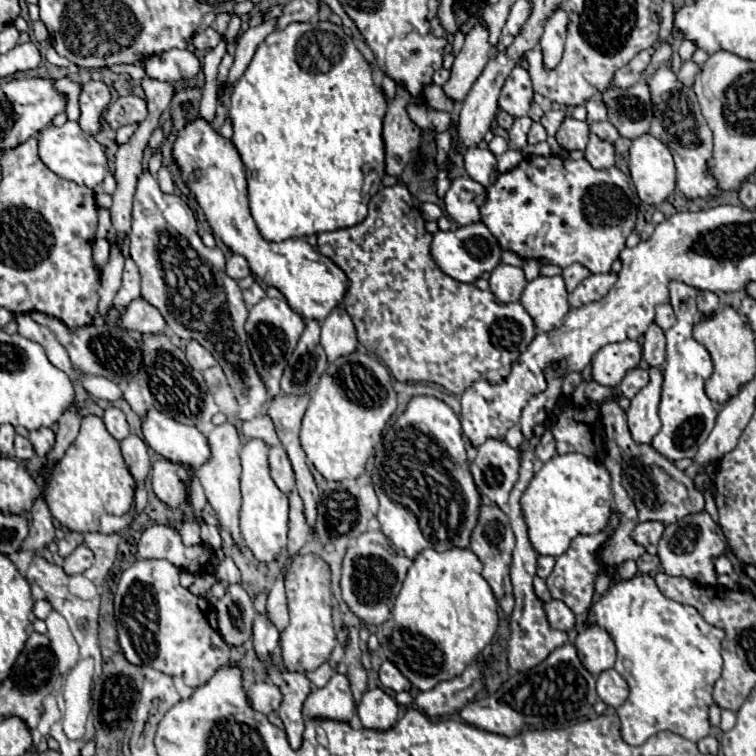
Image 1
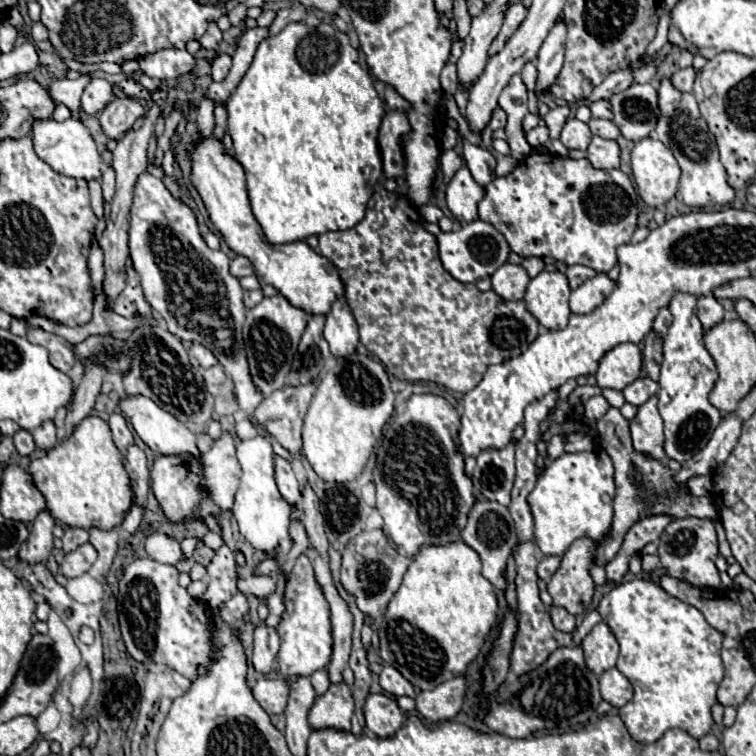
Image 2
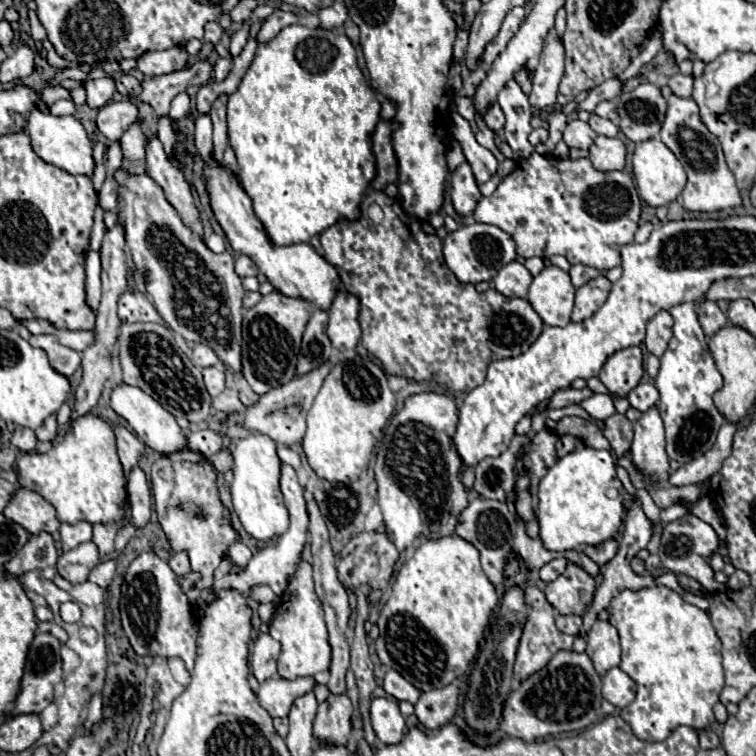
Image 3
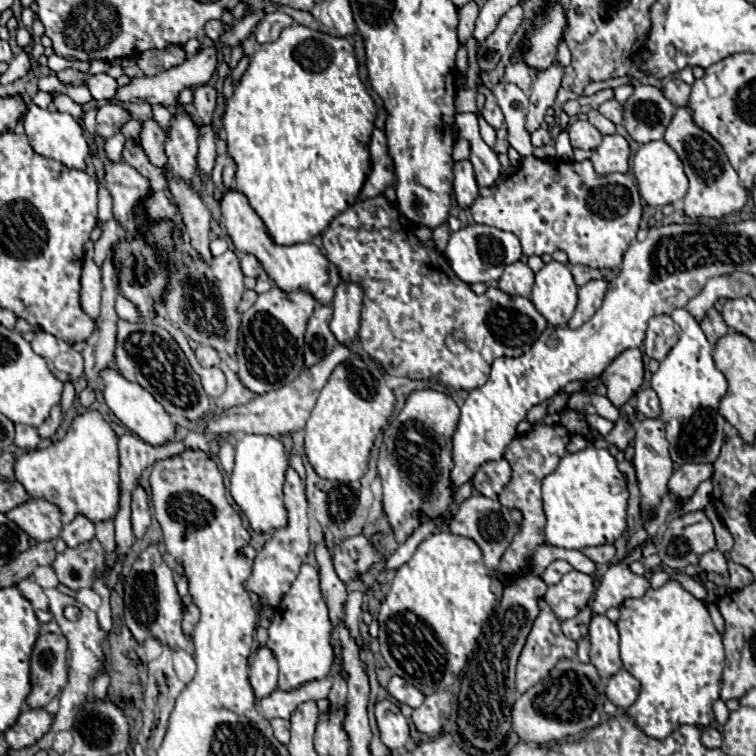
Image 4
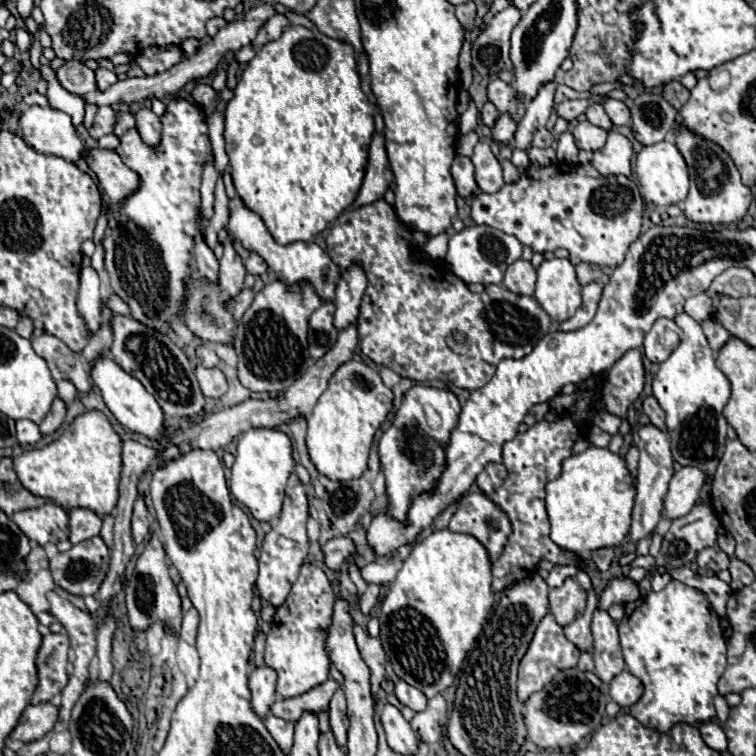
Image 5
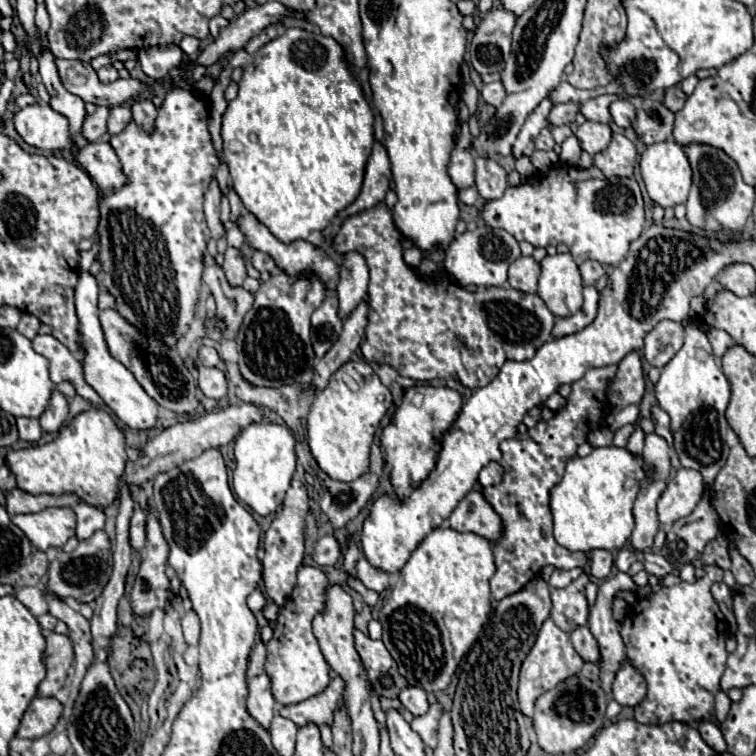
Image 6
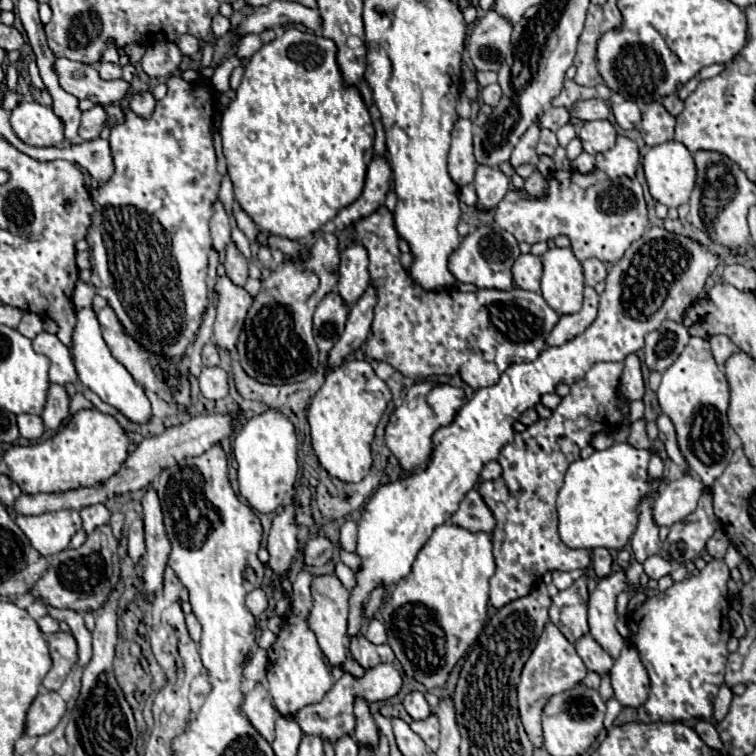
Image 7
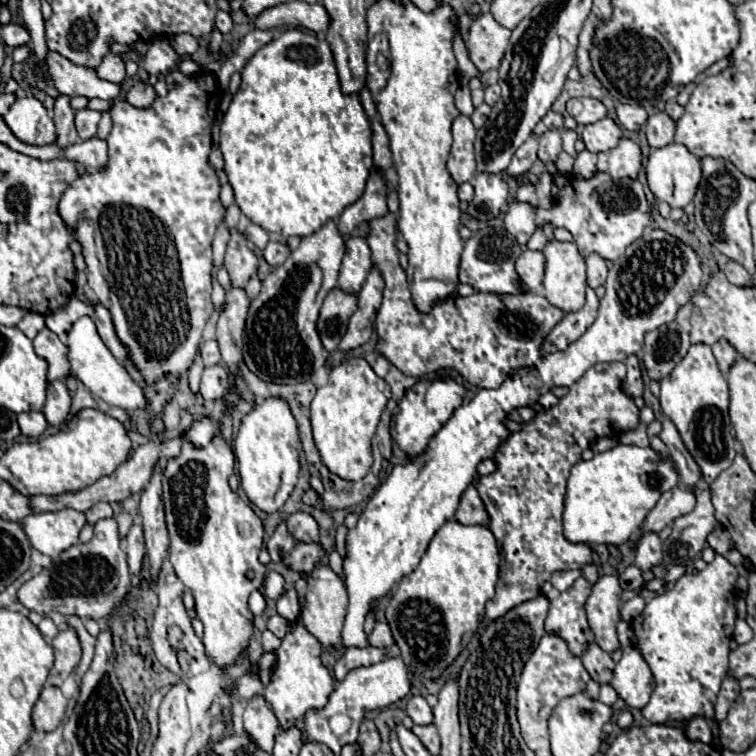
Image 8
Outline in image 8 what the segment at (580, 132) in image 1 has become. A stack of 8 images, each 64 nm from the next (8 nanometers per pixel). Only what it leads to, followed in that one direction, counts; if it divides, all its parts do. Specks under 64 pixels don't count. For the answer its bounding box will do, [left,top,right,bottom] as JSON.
[582,118,624,152]

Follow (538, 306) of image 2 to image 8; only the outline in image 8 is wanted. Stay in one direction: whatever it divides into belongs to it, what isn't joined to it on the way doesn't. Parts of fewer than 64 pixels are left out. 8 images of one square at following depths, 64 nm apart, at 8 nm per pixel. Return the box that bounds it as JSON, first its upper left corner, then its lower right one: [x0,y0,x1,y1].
[544,240,586,312]

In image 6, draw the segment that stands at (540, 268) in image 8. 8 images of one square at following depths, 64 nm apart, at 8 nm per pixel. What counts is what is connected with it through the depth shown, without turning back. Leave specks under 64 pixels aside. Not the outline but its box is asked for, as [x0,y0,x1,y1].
[508,256,540,292]

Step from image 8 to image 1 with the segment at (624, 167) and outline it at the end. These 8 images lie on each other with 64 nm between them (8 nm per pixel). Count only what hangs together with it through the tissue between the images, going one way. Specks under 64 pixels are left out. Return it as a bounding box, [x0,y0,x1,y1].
[584,134,616,170]

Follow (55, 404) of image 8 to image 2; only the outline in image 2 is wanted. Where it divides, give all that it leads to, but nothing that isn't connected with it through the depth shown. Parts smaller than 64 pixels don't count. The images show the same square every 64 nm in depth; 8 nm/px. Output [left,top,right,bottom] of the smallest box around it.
[32,420,56,450]

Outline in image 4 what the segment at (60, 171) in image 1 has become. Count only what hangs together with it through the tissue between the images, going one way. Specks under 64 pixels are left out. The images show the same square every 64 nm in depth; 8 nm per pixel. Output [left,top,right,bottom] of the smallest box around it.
[22,104,90,170]

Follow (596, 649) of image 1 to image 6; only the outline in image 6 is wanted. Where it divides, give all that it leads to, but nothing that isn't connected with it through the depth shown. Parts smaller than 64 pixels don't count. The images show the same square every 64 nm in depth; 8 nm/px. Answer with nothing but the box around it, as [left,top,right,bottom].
[588,572,640,694]

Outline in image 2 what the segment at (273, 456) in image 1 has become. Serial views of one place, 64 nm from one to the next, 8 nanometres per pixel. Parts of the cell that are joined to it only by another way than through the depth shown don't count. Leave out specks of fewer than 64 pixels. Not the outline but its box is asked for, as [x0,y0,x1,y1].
[276,456,302,520]

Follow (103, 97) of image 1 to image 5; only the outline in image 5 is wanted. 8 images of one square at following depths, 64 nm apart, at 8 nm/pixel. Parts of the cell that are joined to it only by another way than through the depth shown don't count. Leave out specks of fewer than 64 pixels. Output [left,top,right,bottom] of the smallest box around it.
[96,68,118,90]

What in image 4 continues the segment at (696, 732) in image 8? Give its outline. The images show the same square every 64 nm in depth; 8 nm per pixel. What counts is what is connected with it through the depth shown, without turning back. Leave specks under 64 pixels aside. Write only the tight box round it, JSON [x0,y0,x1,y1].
[702,728,722,748]

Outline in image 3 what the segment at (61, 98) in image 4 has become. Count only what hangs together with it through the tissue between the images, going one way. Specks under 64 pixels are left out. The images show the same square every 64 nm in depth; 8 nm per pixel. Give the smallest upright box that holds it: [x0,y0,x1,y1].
[50,100,76,116]

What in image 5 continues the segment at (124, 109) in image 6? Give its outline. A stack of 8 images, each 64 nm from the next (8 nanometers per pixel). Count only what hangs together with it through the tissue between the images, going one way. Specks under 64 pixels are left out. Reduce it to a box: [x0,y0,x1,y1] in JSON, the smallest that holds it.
[114,110,134,136]

